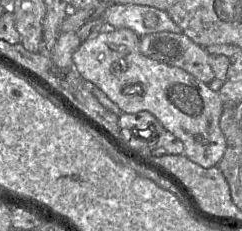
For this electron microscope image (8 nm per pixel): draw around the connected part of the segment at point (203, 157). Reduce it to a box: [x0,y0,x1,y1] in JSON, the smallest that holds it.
[72,28,226,168]

